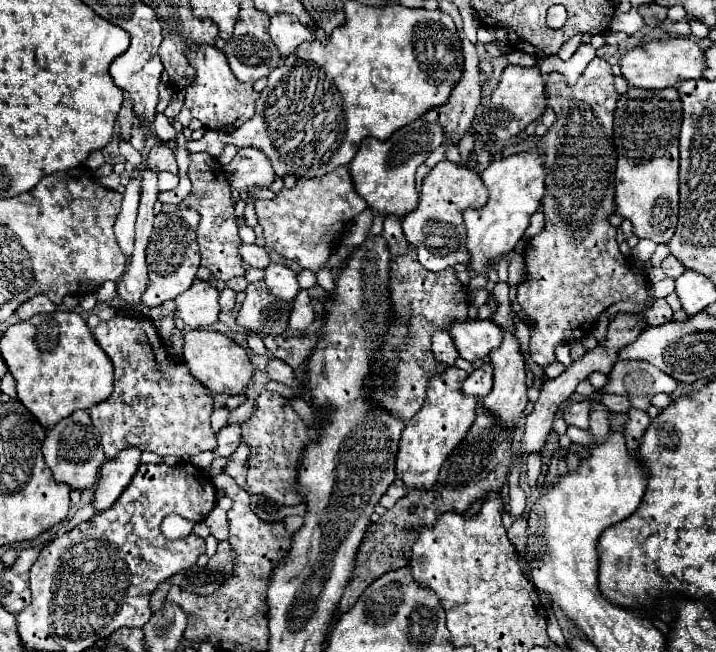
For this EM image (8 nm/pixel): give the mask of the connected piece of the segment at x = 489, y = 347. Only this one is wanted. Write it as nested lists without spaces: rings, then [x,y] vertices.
[[[466,320],[448,328],[460,356],[468,362],[486,358],[494,348],[502,344],[502,330],[492,320]]]

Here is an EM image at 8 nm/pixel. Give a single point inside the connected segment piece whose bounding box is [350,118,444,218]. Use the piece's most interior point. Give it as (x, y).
(383, 172)

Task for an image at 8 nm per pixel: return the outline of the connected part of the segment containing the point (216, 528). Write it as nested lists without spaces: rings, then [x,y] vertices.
[[[214,506],[212,512],[204,518],[204,522],[208,524],[210,534],[212,534],[218,542],[228,540],[228,516],[226,516],[226,510]]]

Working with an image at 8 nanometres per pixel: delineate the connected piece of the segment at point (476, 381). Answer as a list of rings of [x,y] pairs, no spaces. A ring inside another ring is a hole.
[[[484,362],[478,370],[474,370],[464,382],[464,394],[484,398],[492,390],[492,364]]]

